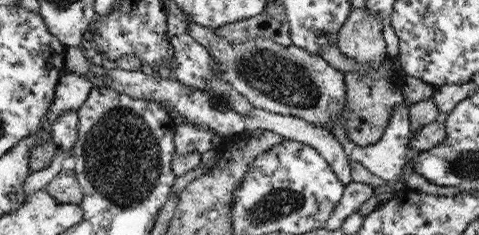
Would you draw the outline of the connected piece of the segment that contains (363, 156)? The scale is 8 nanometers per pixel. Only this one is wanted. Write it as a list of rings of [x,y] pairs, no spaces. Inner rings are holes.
[[[402,102],[399,105],[395,105],[395,109],[393,109],[393,113],[391,113],[391,119],[389,119],[389,123],[385,126],[383,136],[377,143],[367,147],[357,146],[351,143],[351,141],[343,143],[345,153],[347,153],[349,157],[353,157],[355,161],[363,164],[373,175],[376,175],[378,178],[382,177],[385,180],[385,185],[376,187],[373,191],[374,194],[379,195],[389,191],[393,184],[401,180],[402,172],[411,154],[409,151],[409,141],[412,135],[411,128],[410,105]]]

